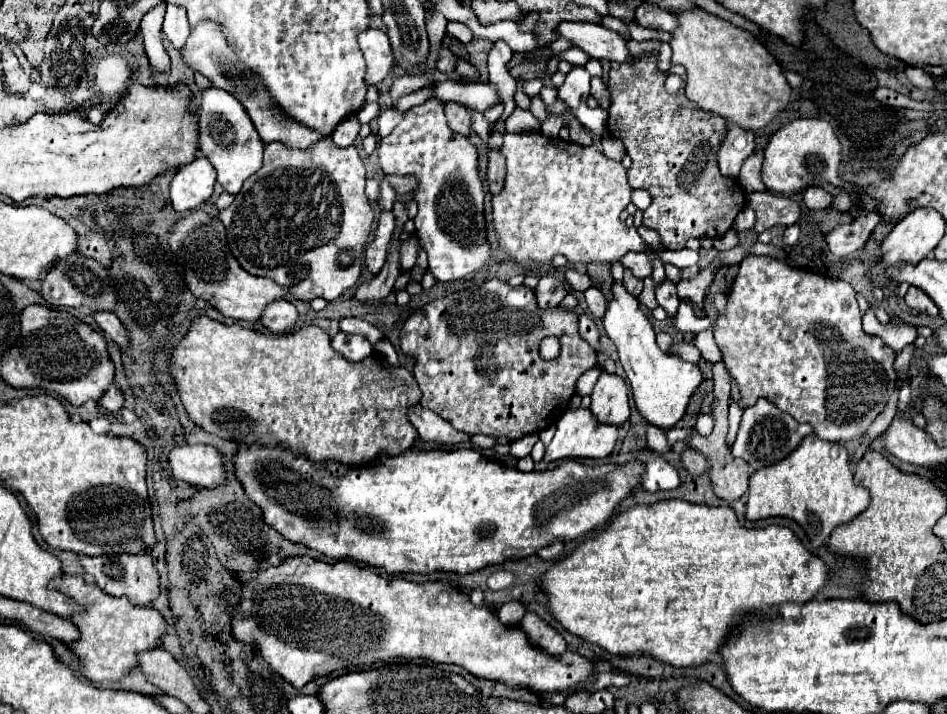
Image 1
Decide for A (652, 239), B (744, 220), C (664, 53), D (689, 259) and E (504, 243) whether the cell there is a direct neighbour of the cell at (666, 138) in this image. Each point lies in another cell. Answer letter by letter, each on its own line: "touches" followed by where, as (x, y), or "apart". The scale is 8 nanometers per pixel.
A: touches (657, 234)
B: touches (737, 215)
C: touches (658, 67)
D: touches (675, 250)
E: touches (628, 180)

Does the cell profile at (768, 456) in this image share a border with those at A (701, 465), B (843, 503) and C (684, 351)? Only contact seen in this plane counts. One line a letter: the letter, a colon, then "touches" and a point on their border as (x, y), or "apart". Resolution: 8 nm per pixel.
A: apart
B: touches (784, 456)
C: apart

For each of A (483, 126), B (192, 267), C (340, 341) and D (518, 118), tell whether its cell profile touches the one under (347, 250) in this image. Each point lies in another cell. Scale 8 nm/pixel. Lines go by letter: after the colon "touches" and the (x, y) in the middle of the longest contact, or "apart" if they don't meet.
A: apart
B: touches (246, 270)
C: apart
D: apart

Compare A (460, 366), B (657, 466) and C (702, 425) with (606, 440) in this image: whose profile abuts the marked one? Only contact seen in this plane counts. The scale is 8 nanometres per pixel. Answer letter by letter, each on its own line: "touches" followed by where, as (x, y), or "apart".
A: touches (560, 416)
B: apart
C: apart

